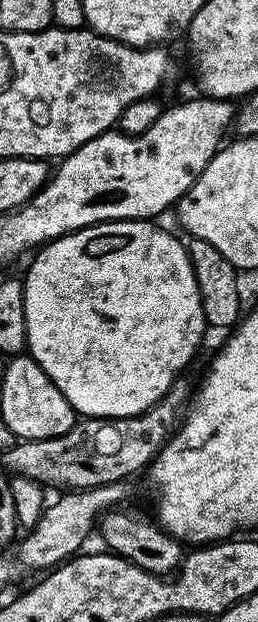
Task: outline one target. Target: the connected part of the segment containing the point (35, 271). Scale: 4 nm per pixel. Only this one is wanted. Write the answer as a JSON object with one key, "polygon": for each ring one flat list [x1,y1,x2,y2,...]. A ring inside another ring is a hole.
{"polygon":[[108,220,106,224,91,224,88,228,80,228,77,232,71,232,68,236,60,236,57,240,50,240,36,253,37,257,29,264,29,273,23,276,25,285,25,293,23,294,23,310,27,318,27,352,33,357,35,362,39,362,42,370,49,375,51,382,55,382,55,386,63,394,63,398,67,398,67,402,73,408,73,411,85,418,100,418,103,420,114,420,115,418,127,418,128,416,138,416,146,412,151,406,155,406,155,402,159,402,167,394,167,390,182,375,181,372,193,360,193,355,197,352,197,347,201,344,201,339,207,333,207,325,205,315,203,314,203,306,201,305,201,295,199,294,199,286,195,282,195,274,193,267,189,261,189,249,184,243,180,244,171,233,165,228,156,228,156,223,148,220]]}

